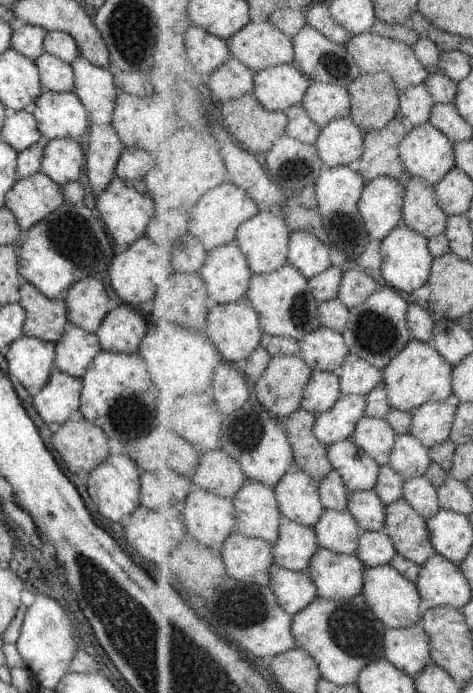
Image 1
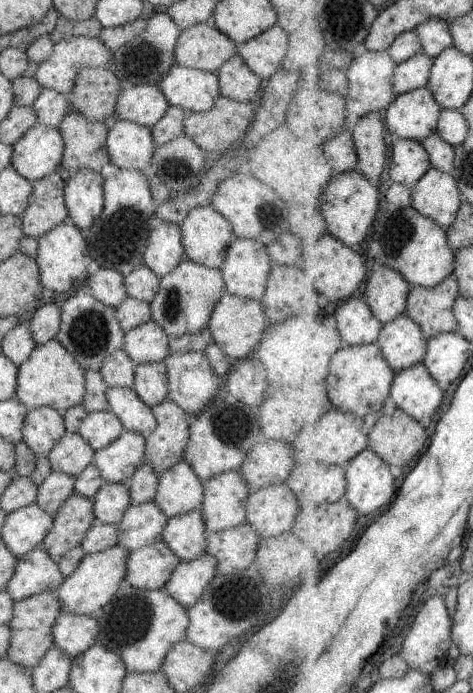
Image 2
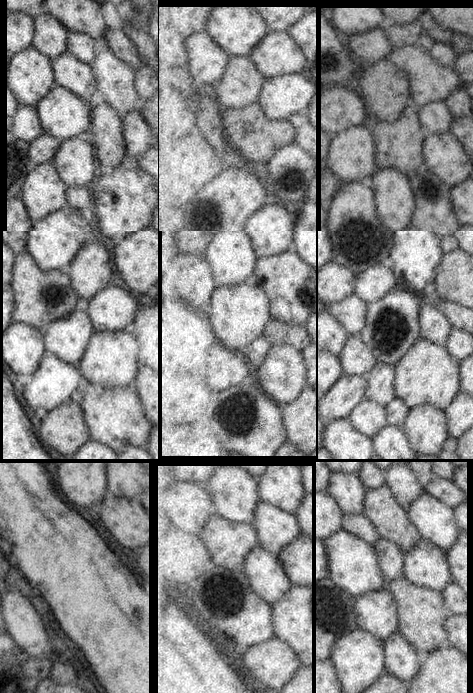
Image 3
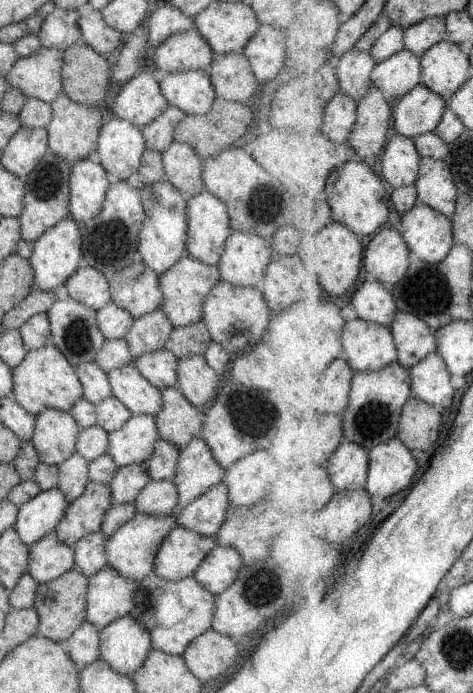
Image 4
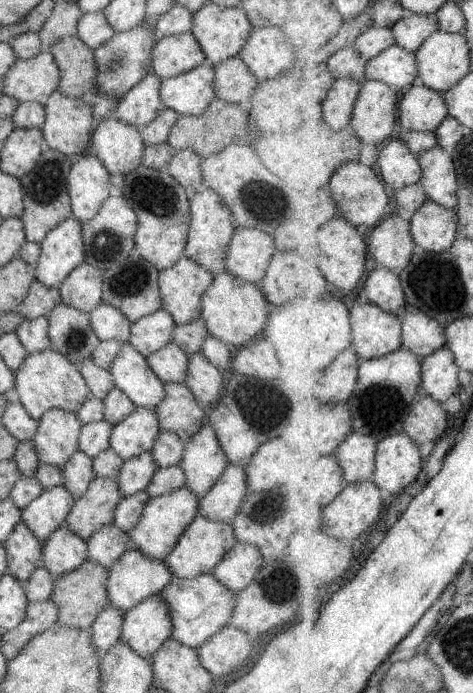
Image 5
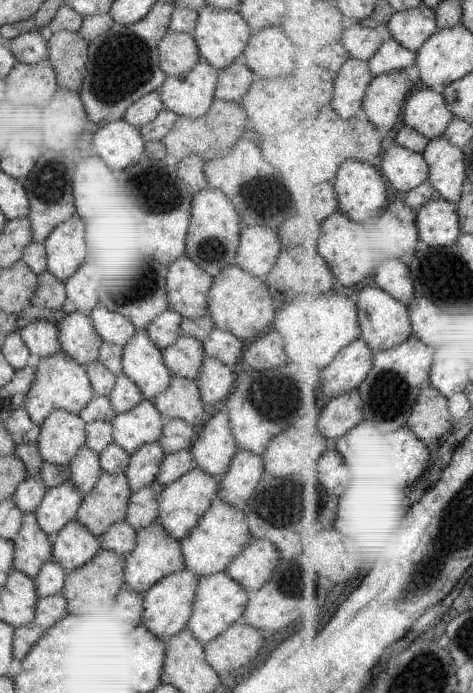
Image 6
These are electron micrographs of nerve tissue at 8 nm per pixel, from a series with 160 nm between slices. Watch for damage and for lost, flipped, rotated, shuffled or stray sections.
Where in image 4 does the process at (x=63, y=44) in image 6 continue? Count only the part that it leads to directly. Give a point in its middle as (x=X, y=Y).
(x=85, y=77)

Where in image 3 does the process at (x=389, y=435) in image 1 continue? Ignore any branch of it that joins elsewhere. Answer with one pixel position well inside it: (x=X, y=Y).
(x=369, y=418)

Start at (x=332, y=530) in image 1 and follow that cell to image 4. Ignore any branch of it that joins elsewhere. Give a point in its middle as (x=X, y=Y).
(x=159, y=498)

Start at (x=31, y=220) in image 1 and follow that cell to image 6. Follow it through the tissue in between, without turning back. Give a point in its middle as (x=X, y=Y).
(x=447, y=164)

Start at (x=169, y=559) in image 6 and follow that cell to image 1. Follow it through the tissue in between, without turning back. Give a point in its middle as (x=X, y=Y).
(x=408, y=649)

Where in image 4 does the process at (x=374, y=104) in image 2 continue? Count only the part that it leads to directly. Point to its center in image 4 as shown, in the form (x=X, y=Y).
(x=354, y=69)

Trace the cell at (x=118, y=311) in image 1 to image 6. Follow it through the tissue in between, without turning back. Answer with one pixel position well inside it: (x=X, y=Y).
(x=395, y=275)

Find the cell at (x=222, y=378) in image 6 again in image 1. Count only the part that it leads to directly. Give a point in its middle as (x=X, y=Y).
(x=281, y=387)

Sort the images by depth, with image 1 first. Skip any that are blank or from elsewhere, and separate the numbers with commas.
1, 2, 3, 4, 5, 6

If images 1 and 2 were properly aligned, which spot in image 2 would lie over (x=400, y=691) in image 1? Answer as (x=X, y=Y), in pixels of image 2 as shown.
(x=72, y=691)

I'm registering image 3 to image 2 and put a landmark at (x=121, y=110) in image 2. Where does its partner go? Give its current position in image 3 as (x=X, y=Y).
(x=357, y=118)

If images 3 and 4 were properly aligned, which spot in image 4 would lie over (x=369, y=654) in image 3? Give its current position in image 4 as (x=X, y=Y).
(x=97, y=654)

